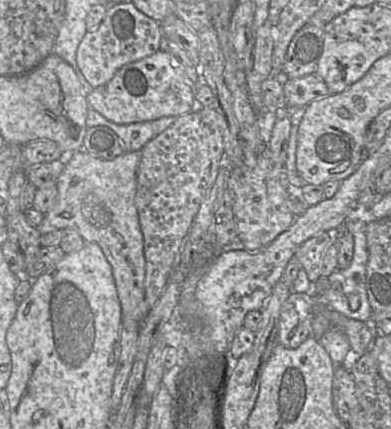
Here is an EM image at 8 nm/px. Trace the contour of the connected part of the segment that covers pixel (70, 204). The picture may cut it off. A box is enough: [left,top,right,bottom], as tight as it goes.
[38,149,150,323]

